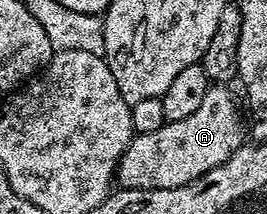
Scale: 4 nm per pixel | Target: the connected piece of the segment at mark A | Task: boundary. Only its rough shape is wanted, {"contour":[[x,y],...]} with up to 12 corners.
{"contour":[[224,85],[187,119],[135,134],[121,188],[191,185],[240,149],[246,125]]}

